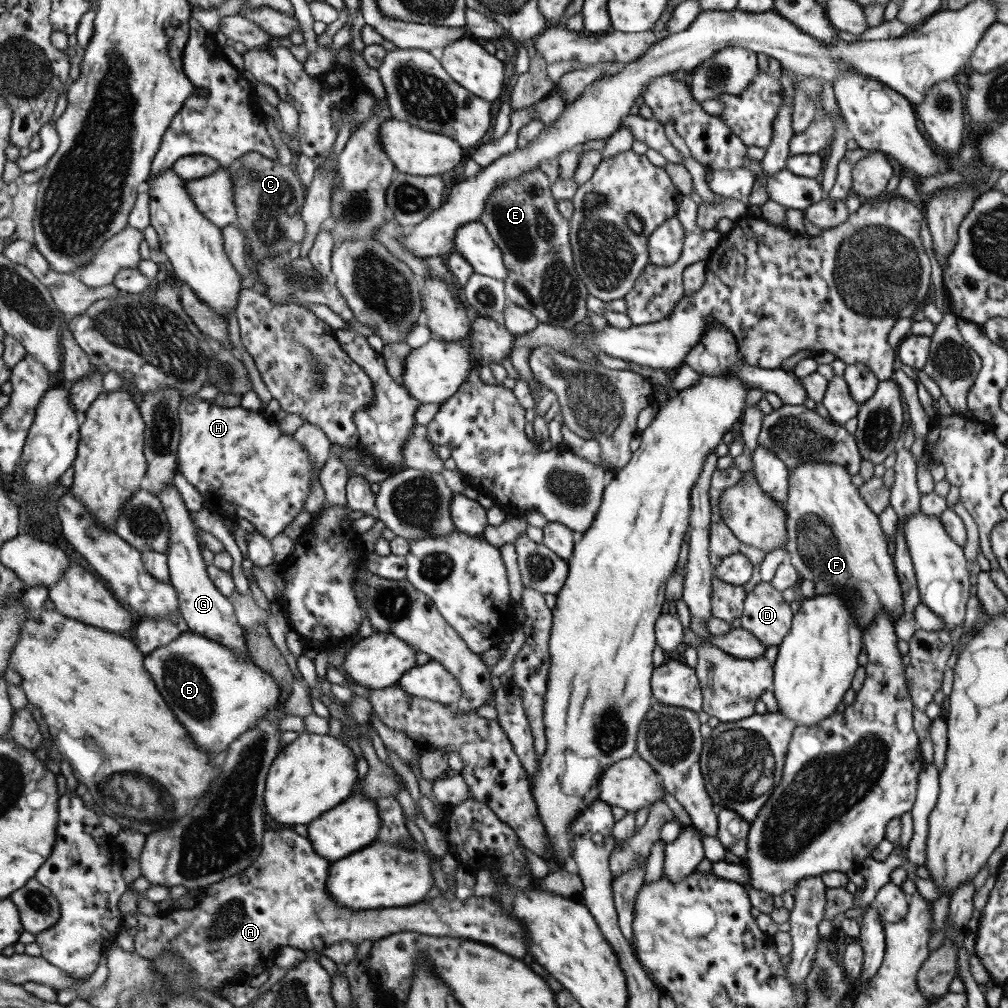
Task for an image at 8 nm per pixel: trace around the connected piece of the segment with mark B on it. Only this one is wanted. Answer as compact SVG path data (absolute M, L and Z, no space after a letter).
M191 630L182 632L169 644L151 651L151 654L146 655L145 665L157 682L159 690L163 690L163 698L167 698L171 710L175 710L175 714L179 714L179 720L187 726L187 730L195 734L195 742L210 753L228 750L242 734L254 728L270 710L280 706L279 694L282 688L269 671L253 660L252 655L240 655L230 646Z

